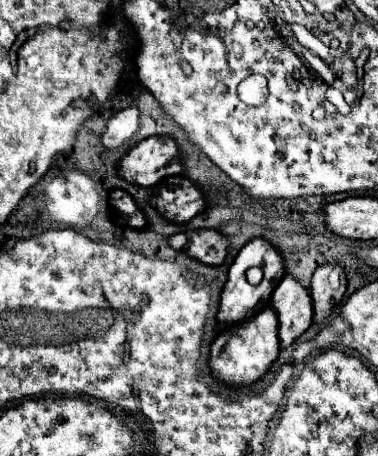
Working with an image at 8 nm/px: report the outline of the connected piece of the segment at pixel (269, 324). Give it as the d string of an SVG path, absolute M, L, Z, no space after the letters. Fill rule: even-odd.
M266 306L256 316L226 328L216 336L210 350L210 368L212 368L212 374L222 382L228 382L234 386L252 384L270 368L278 352L280 352L278 316L270 306Z

